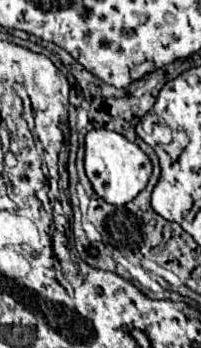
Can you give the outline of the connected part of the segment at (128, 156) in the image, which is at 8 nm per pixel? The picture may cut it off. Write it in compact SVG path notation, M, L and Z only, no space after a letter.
M92 130L86 134L84 166L86 176L90 178L96 194L116 206L134 200L142 192L142 188L146 188L152 174L150 158L134 142L126 140L122 134L112 130Z

